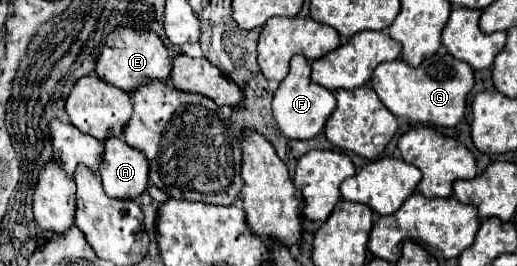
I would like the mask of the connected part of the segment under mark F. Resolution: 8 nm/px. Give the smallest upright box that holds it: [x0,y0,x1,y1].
[272,55,336,139]

